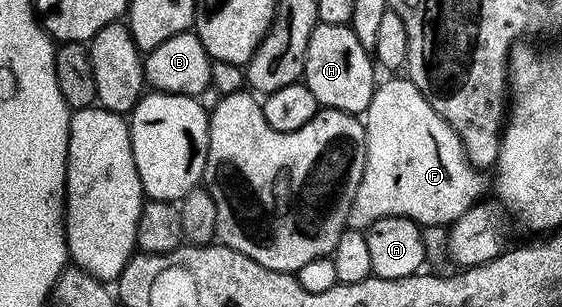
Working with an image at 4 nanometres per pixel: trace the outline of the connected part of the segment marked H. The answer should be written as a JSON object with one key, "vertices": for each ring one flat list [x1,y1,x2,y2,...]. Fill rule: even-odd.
{"vertices":[[320,21,313,27,309,47,305,47,302,80,309,91,313,91,320,106,352,115,366,114,377,84,374,68,372,54,360,43,350,25]]}

